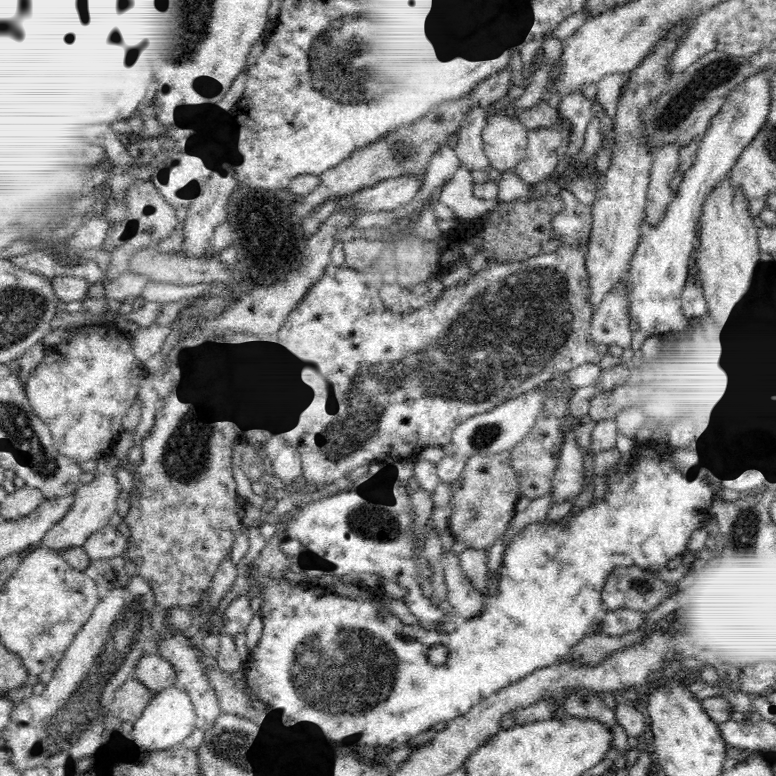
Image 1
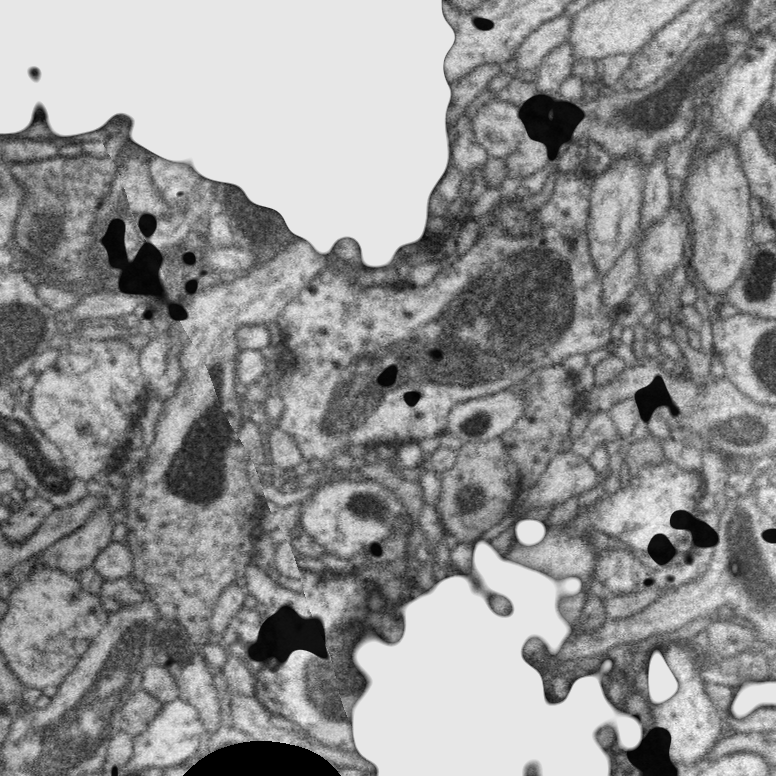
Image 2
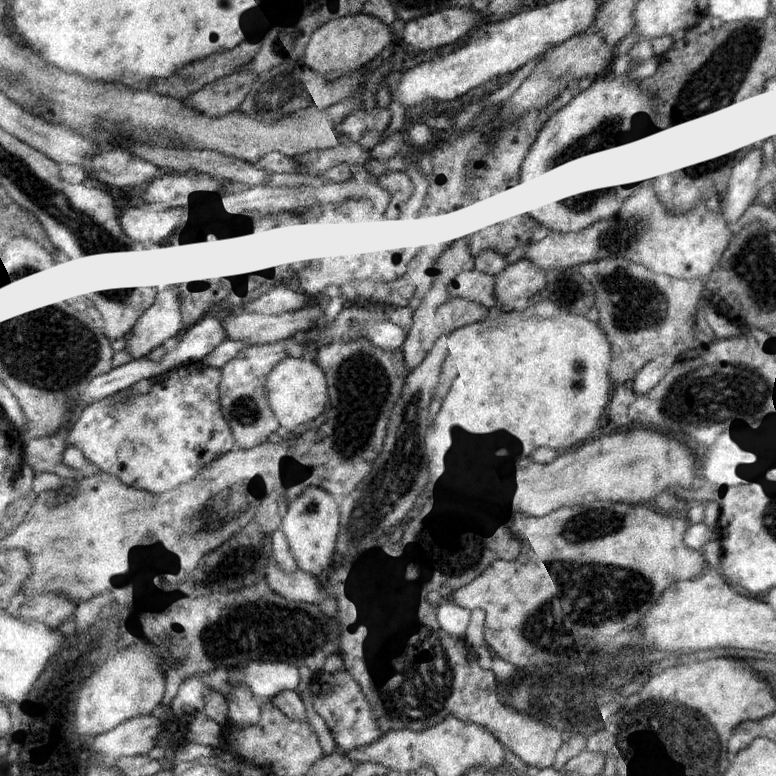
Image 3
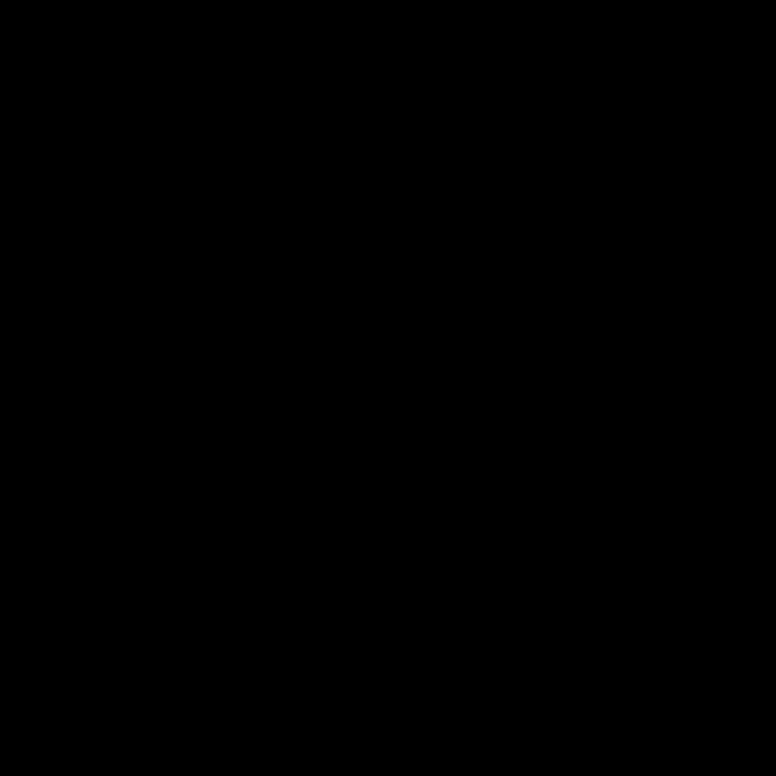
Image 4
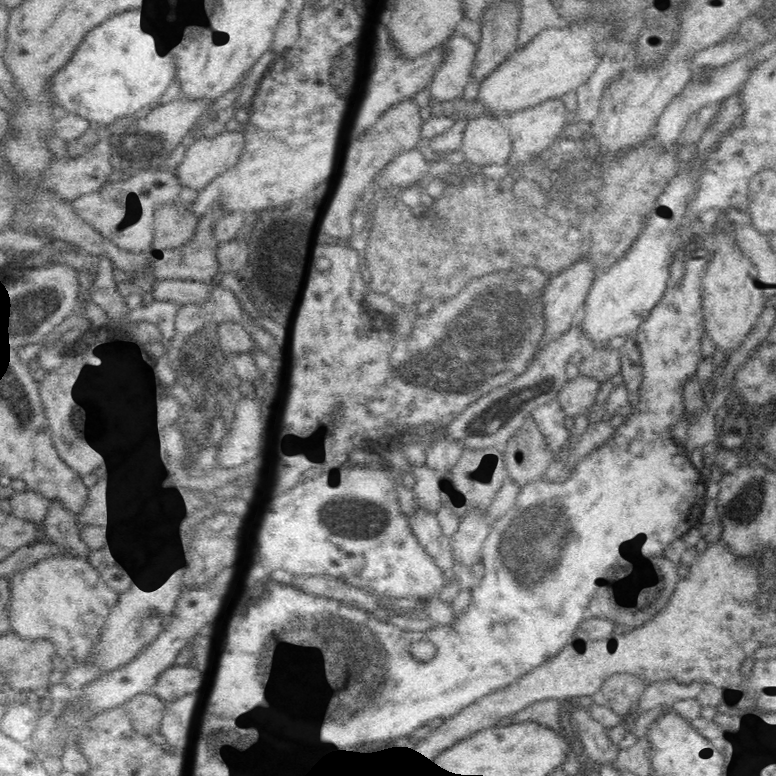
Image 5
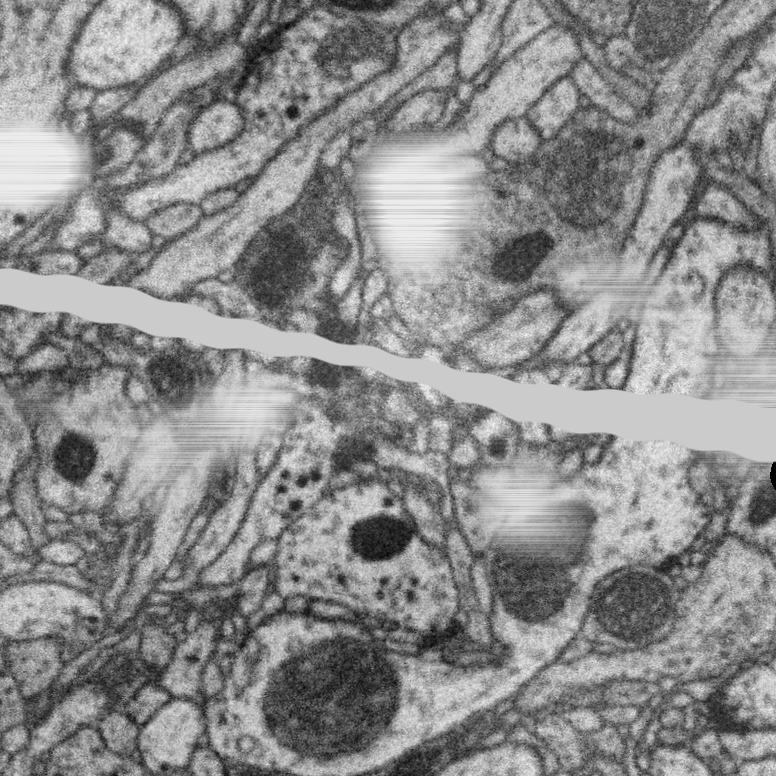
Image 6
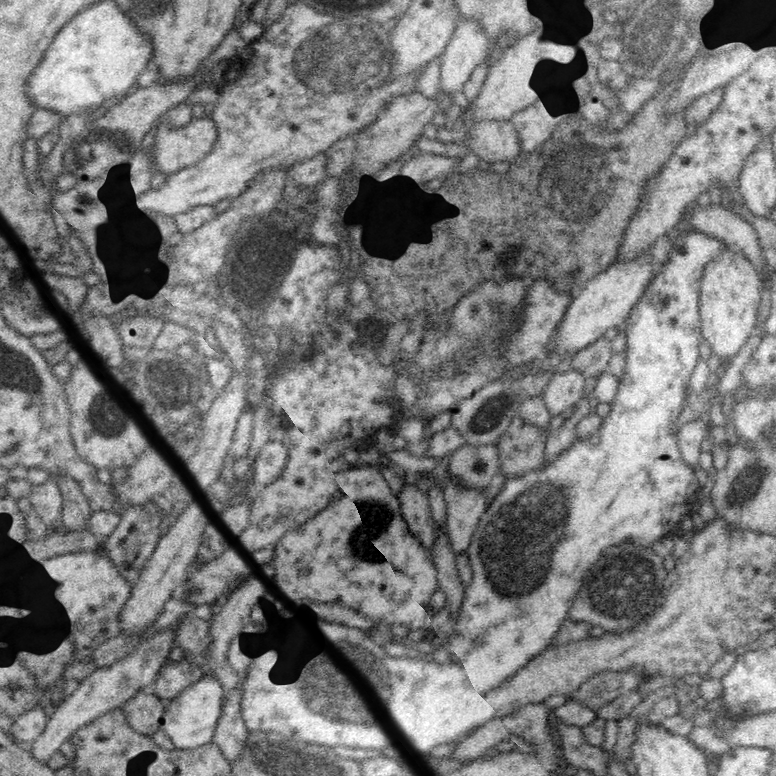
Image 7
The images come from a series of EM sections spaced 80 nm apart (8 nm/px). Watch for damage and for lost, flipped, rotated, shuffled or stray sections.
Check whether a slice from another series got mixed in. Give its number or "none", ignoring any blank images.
3

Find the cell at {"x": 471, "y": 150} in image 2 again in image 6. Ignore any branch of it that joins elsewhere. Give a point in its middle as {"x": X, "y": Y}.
{"x": 480, "y": 41}

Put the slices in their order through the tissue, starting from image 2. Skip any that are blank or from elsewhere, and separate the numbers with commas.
2, 1, 5, 7, 6

